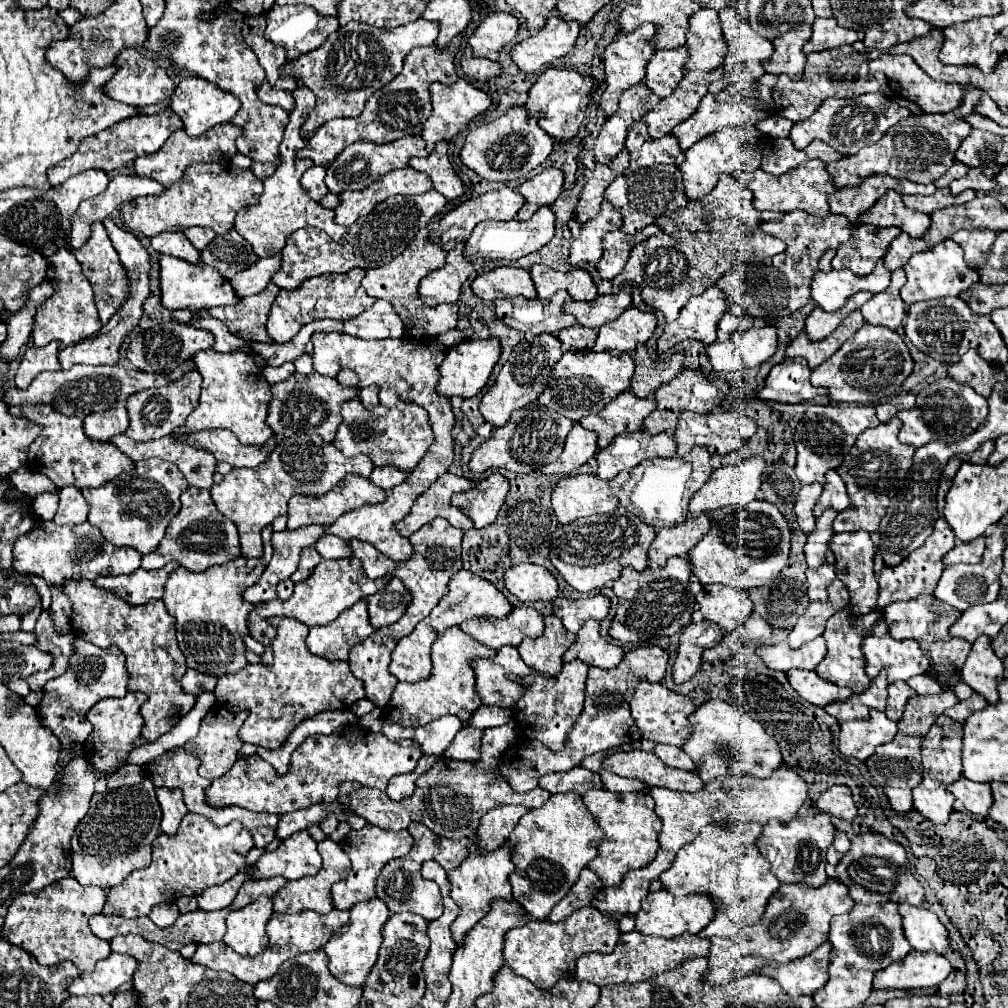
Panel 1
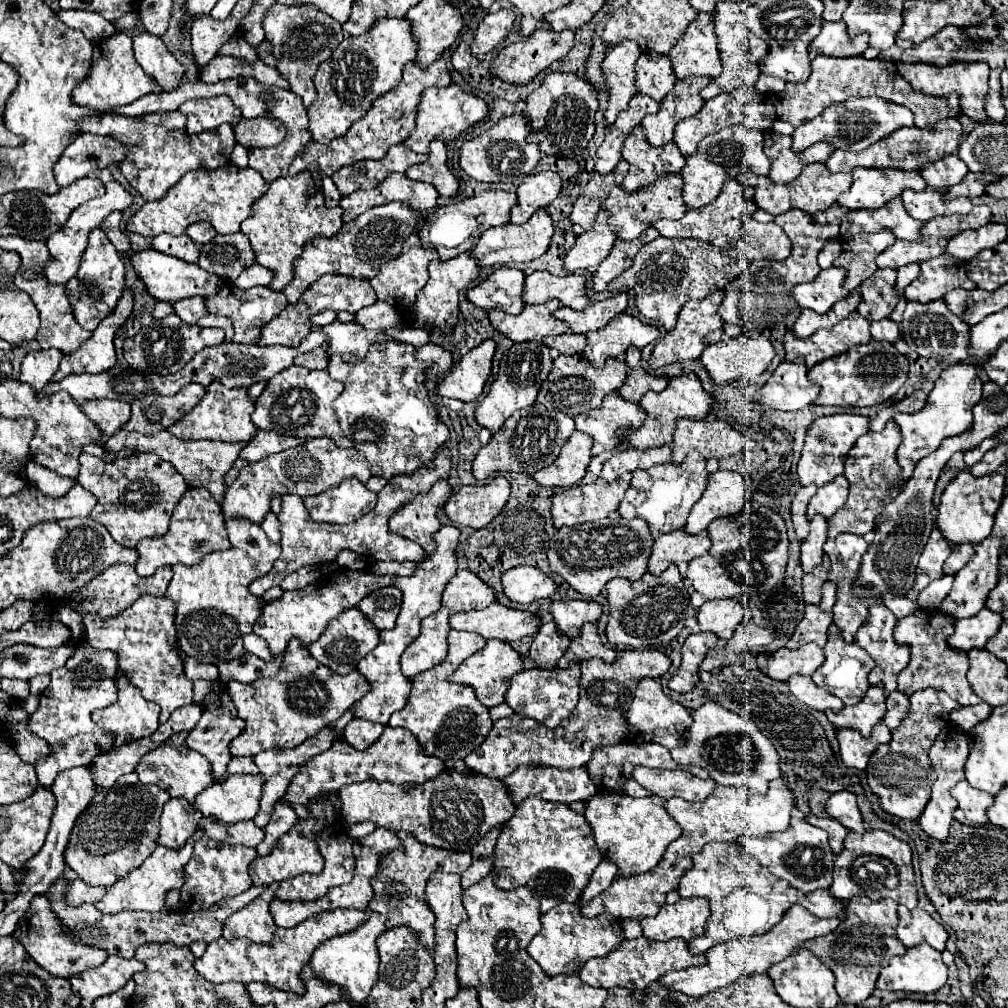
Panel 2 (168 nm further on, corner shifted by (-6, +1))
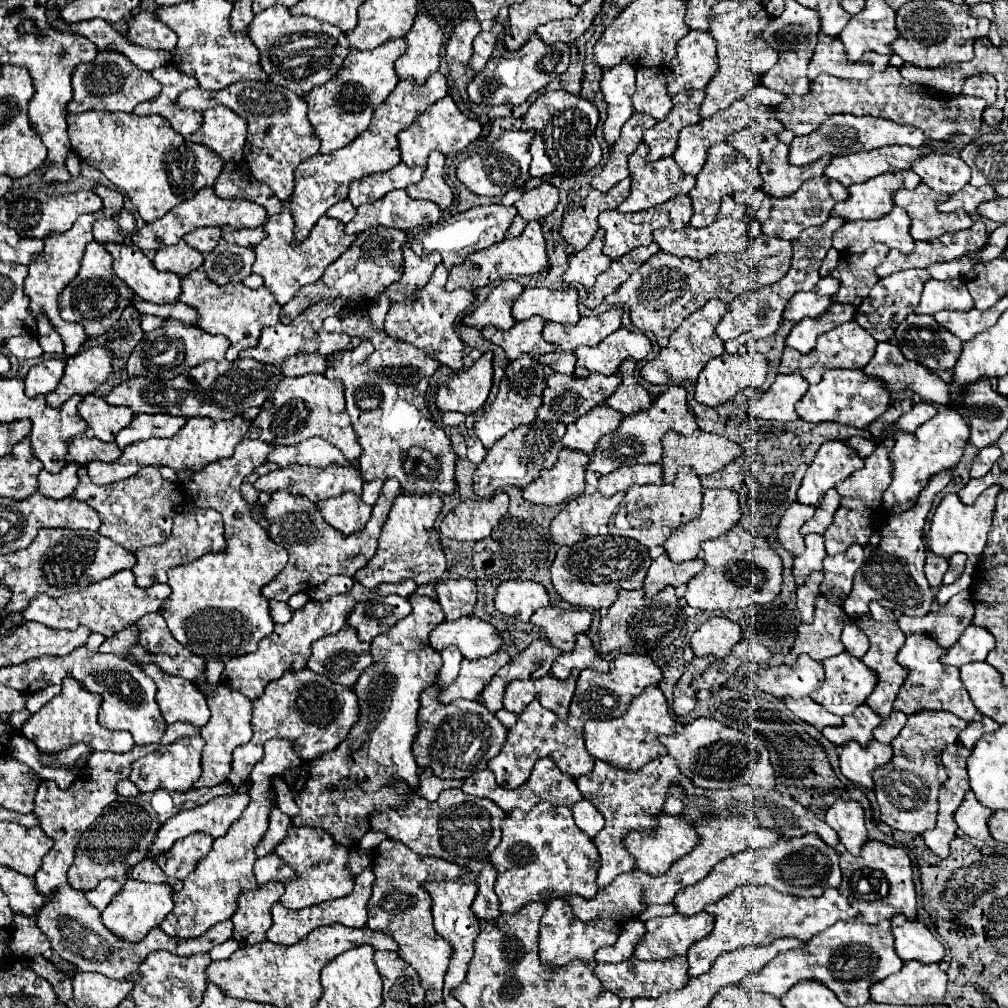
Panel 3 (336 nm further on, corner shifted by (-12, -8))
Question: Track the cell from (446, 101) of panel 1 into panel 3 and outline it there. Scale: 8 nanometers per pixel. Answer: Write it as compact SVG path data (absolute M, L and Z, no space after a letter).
M446 95L444 99L436 101L428 111L420 113L416 117L416 121L408 129L400 131L398 141L400 141L402 161L406 165L410 165L410 167L412 165L424 167L430 151L436 149L436 151L440 151L444 155L464 151L480 133L482 133L482 125L478 123L478 119L472 119L472 117L464 115L464 111L460 111L460 107L456 105L456 101L450 95Z

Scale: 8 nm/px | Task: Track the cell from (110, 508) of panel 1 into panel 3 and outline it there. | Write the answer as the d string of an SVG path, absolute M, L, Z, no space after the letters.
M84 467L80 469L78 477L80 487L74 491L74 497L86 501L98 511L102 521L100 535L112 539L130 553L138 551L140 547L164 543L164 539L168 539L168 535L172 533L174 515L184 507L184 493L180 485L164 479L156 467L140 467L136 475L110 485L92 483Z

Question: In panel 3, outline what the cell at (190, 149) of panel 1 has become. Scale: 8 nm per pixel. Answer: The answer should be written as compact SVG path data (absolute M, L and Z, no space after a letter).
M88 111L78 115L70 113L68 135L72 149L80 155L80 159L100 169L104 177L108 177L118 189L124 189L146 223L164 217L172 207L196 195L202 187L212 187L226 165L220 159L220 155L216 155L210 147L188 143L186 139L182 139L182 135L176 133L160 115L138 117L134 113L108 113L108 111Z

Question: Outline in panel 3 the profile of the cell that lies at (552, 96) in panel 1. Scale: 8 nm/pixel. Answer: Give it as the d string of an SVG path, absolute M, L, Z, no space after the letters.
M544 91L532 103L528 113L524 115L522 129L534 131L534 139L530 145L532 177L542 175L580 175L590 171L598 165L602 157L602 149L596 141L596 125L598 125L598 111L592 101L586 101L578 95L568 91Z

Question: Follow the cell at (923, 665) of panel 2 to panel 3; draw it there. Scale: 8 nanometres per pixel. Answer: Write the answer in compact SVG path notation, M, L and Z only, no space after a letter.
M924 633L906 635L906 643L898 653L898 663L908 669L908 677L894 701L896 709L904 711L906 715L916 713L918 709L934 709L934 711L946 709L966 721L972 721L976 717L976 707L962 685L960 669L940 663L940 657L944 653L946 653L944 647L940 647L930 635L924 635Z

